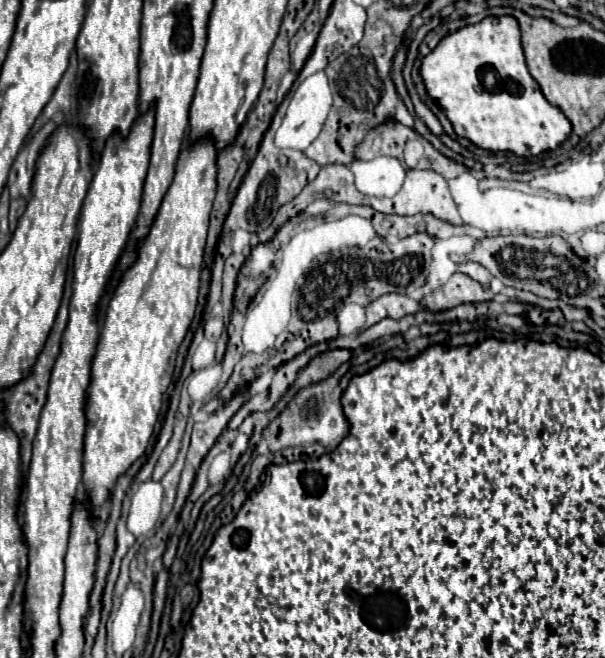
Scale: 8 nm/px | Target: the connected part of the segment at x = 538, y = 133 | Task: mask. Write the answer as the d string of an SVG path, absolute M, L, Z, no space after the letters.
M488 16L478 24L464 26L444 36L438 46L424 56L420 76L428 96L438 102L446 118L452 122L454 132L462 138L468 138L478 148L508 150L518 156L538 156L544 150L558 148L572 132L568 118L564 118L564 114L544 98L538 82L530 76L520 44L520 28L512 16Z

